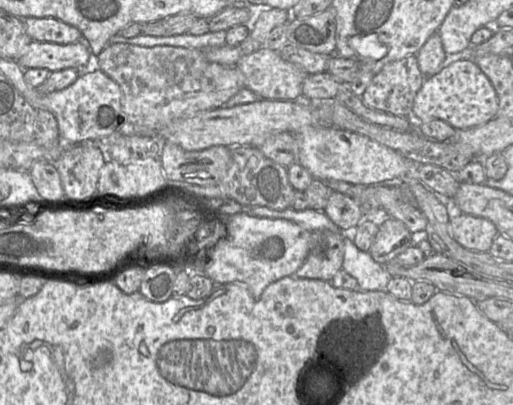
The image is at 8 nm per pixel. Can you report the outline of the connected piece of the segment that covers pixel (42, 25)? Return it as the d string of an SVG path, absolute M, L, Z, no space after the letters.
M54 17L23 18L27 34L35 41L48 41L60 44L81 41L81 31Z

